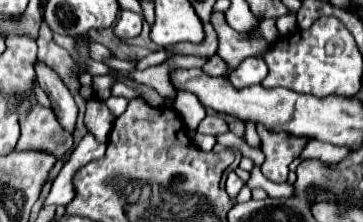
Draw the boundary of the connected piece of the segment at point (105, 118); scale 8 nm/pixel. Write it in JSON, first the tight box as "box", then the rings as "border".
{"box":[84,99,115,143],"border":[[[97,99],[88,101],[84,124],[87,125],[89,132],[97,137],[99,143],[107,143],[113,121],[115,121],[115,117],[111,115],[111,111],[107,109],[107,105],[103,101]]]}

